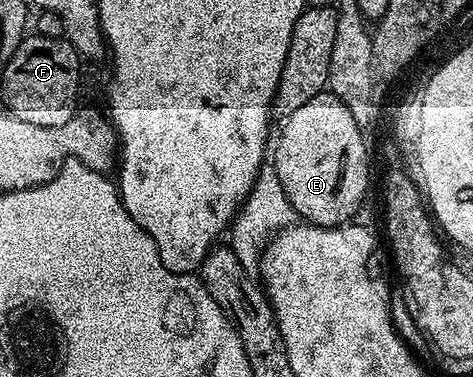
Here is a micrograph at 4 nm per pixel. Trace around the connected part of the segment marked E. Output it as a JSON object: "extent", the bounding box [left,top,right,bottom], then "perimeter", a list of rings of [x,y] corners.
{"extent":[271,94,371,228],"perimeter":[[[322,94],[284,117],[282,124],[285,125],[281,128],[277,149],[271,152],[271,166],[277,171],[283,194],[287,194],[298,217],[318,228],[337,228],[340,224],[350,223],[356,217],[353,215],[360,210],[365,195],[370,195],[371,168],[369,152],[365,149],[367,137],[357,126],[347,106],[331,94]]]}

